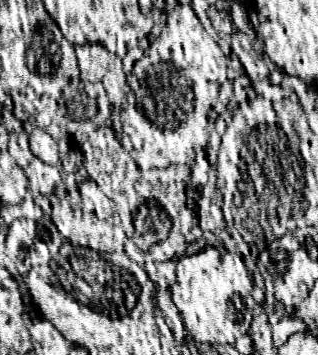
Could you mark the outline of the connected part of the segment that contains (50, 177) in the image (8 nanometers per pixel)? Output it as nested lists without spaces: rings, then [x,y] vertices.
[[[34,159],[24,173],[28,177],[28,191],[34,197],[54,193],[56,185],[60,183],[60,167],[42,163],[40,159]]]

